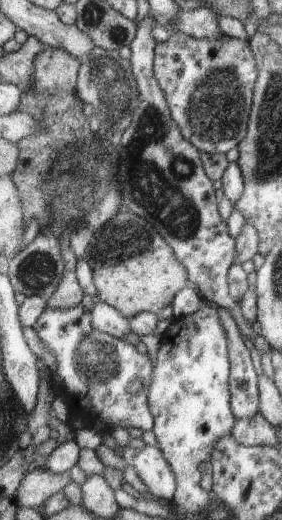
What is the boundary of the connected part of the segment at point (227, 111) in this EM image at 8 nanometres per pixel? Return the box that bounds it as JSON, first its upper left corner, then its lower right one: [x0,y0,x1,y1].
[153,33,258,154]

